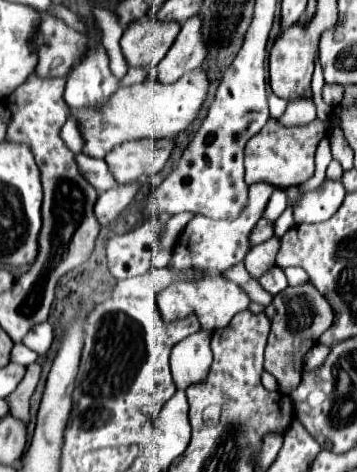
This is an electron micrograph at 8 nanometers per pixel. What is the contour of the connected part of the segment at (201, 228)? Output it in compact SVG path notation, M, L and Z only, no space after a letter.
M263 182L251 184L249 186L249 204L237 220L231 220L231 222L229 220L209 220L199 214L191 218L191 222L185 226L185 230L181 232L179 240L173 246L173 258L167 268L175 272L197 270L203 276L197 280L173 282L155 296L155 302L159 304L163 320L177 322L187 316L197 316L201 322L201 328L217 330L217 328L223 328L237 312L247 310L249 306L247 294L237 284L225 278L225 270L241 262L247 256L247 252L251 250L251 240L249 240L251 228L255 228L255 224L263 216L273 190L275 188L271 184L263 184Z

